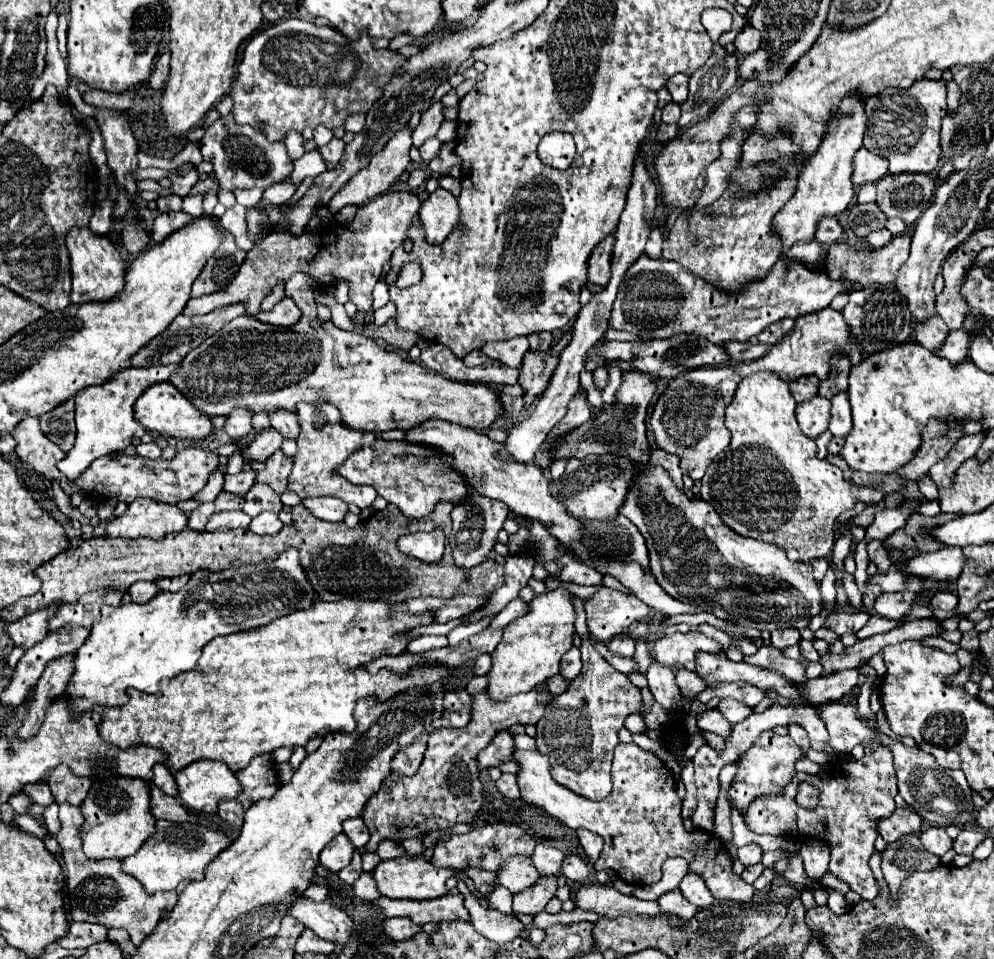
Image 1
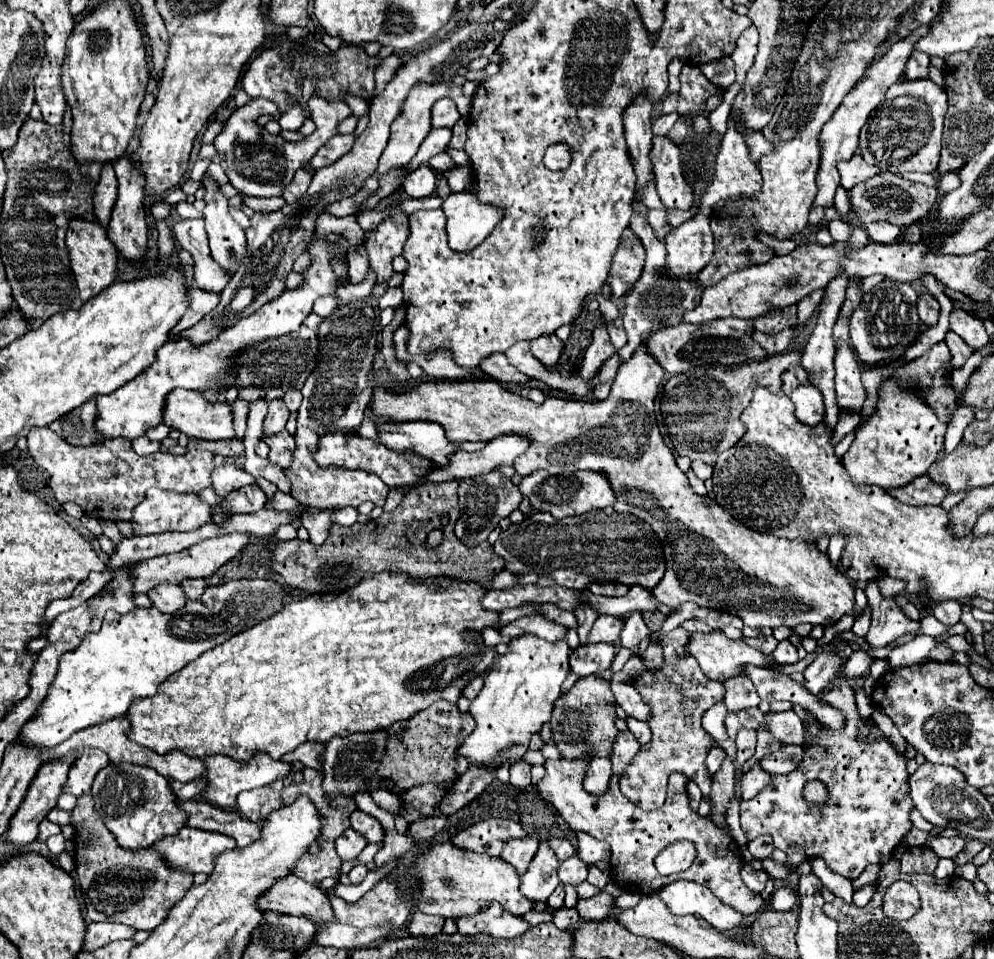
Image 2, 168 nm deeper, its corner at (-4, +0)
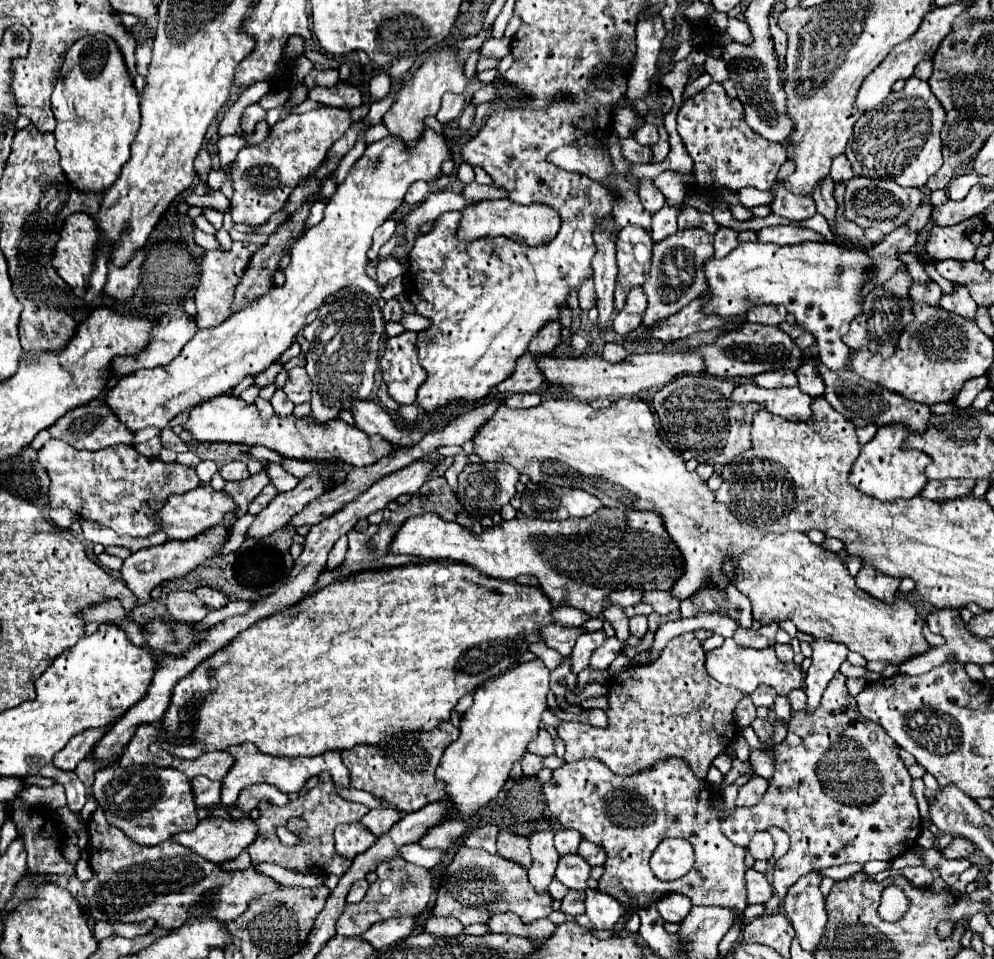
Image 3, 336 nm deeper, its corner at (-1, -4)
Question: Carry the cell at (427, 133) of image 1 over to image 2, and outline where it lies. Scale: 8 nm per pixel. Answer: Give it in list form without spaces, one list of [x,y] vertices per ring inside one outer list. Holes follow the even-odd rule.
[[[440,98],[432,106],[432,128],[452,128],[460,120],[460,112],[450,98]]]

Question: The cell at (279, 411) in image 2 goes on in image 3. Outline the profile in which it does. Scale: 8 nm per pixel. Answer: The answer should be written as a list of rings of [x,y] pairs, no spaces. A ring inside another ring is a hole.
[[[275,390],[273,398],[271,398],[271,404],[275,408],[275,414],[279,414],[279,416],[289,416],[295,408],[295,404],[289,402],[289,398],[285,398],[283,390]]]

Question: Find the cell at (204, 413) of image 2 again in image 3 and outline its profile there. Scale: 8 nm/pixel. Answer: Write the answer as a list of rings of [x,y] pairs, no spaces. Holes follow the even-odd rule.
[[[215,396],[189,412],[187,430],[203,442],[235,442],[247,446],[265,446],[271,448],[287,458],[313,458],[313,460],[327,460],[327,462],[345,462],[347,466],[369,466],[381,460],[383,456],[393,454],[393,446],[383,440],[381,436],[365,434],[357,430],[357,426],[345,424],[343,420],[335,418],[333,422],[313,422],[313,416],[297,418],[297,416],[271,416],[269,420],[261,418],[255,404],[247,404],[235,396]]]

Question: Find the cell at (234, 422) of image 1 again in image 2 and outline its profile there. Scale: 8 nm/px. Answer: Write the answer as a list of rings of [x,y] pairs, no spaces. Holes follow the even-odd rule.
[[[248,386],[248,388],[240,390],[238,396],[240,396],[244,402],[248,402],[248,406],[252,406],[254,402],[258,402],[258,400],[262,398],[262,392],[260,392],[258,386]]]

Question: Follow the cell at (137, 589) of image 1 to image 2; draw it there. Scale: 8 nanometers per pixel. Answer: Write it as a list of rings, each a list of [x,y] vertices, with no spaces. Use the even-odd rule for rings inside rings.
[[[160,582],[158,586],[154,586],[148,592],[148,598],[154,608],[158,608],[160,612],[168,612],[168,614],[180,610],[186,602],[182,588],[176,584],[168,584],[168,582]]]

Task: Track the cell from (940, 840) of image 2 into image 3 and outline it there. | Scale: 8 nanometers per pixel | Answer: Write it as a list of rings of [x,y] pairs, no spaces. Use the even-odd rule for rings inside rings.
[[[957,836],[957,838],[943,850],[943,858],[969,858],[975,850],[977,850],[977,848],[973,846],[973,842]]]

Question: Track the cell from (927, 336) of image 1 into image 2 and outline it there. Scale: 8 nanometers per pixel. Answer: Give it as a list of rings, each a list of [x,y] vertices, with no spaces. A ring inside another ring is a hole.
[[[920,294],[918,298],[918,316],[926,328],[938,324],[938,314],[940,314],[940,304],[934,296],[930,294]]]

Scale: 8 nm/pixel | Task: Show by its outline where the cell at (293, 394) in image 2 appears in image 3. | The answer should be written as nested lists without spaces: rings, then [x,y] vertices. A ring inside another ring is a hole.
[[[299,366],[289,370],[289,378],[287,378],[285,386],[283,386],[283,392],[295,404],[309,402],[309,398],[311,398],[311,382],[309,382],[307,370],[299,368]]]

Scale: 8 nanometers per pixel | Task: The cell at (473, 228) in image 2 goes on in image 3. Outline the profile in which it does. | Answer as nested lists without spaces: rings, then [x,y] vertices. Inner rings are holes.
[[[483,200],[477,206],[467,206],[463,210],[463,220],[459,224],[459,238],[461,240],[475,240],[483,236],[507,236],[525,246],[541,246],[551,242],[561,226],[559,214],[545,204],[515,204],[505,200]]]

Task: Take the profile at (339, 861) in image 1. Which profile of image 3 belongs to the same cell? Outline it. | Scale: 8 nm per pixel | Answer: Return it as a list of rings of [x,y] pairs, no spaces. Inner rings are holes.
[[[361,822],[341,824],[335,830],[335,848],[341,856],[353,860],[357,854],[363,854],[367,848],[375,844],[375,834],[361,826]]]

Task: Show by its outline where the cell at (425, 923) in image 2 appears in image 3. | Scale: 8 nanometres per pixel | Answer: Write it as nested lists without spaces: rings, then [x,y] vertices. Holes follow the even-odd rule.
[[[431,916],[425,924],[425,932],[435,934],[435,936],[447,936],[447,938],[459,936],[459,934],[463,934],[463,930],[465,930],[465,926],[453,916],[447,916],[447,918]]]

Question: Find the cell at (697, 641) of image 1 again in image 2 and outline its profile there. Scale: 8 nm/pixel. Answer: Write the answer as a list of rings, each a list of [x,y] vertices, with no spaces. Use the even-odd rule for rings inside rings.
[[[692,632],[688,642],[690,654],[704,670],[706,678],[724,682],[732,676],[742,674],[746,664],[768,666],[774,664],[772,656],[764,656],[760,650],[750,648],[744,640],[730,640],[724,632]]]

